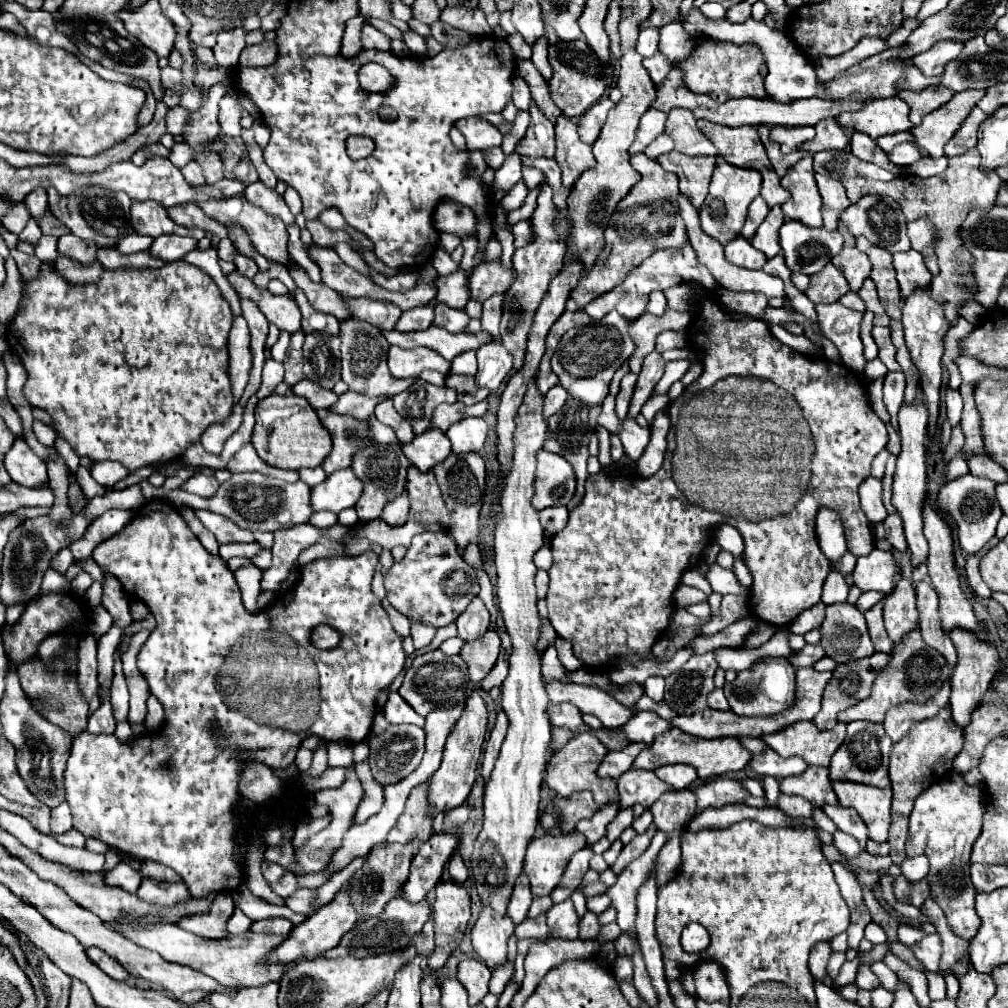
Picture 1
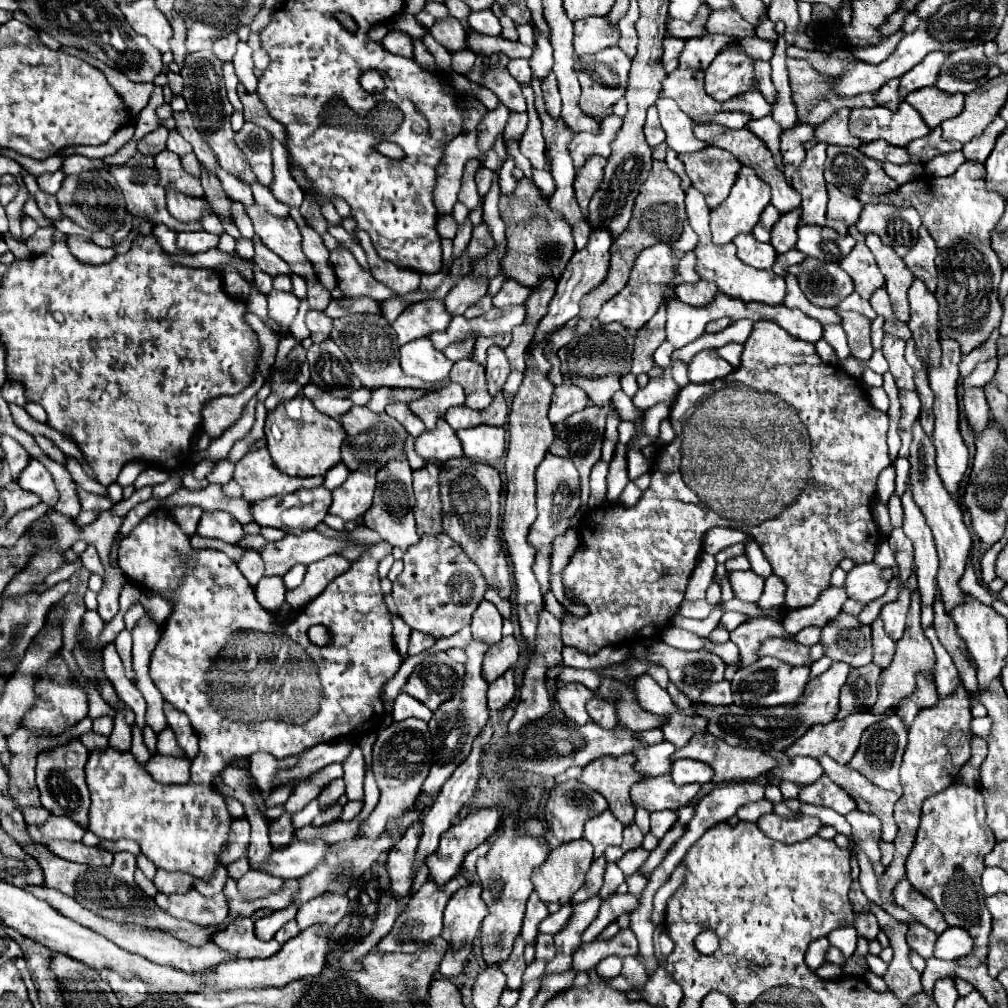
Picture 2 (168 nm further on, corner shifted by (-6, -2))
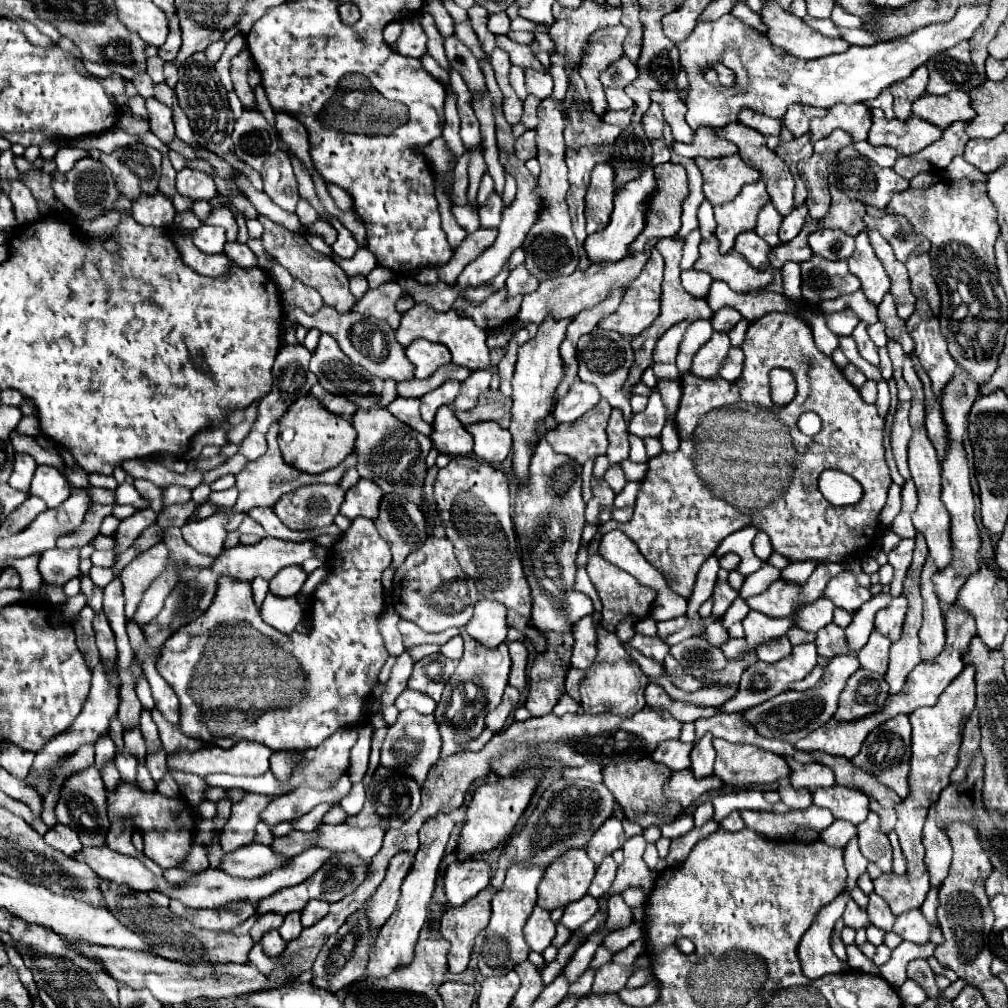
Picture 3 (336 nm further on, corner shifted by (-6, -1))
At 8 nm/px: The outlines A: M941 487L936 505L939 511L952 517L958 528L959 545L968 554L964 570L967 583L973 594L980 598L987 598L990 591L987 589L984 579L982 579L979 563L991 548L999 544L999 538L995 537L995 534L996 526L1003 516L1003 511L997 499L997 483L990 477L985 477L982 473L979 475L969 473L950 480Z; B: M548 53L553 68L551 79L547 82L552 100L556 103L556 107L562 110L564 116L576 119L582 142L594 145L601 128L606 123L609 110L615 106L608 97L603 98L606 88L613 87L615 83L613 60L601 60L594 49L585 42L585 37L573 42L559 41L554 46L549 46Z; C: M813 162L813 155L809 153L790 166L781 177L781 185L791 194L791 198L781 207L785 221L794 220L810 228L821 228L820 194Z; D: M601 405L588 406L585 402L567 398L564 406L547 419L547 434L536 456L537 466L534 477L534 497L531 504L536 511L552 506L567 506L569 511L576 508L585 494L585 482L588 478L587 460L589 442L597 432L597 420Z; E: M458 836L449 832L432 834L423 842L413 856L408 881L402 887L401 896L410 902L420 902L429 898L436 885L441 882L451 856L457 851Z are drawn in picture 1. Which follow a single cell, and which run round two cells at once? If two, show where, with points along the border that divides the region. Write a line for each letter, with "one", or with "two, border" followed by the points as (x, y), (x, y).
A: two, border (994, 537), (979, 550), (968, 555)
B: two, border (602, 98), (598, 99), (584, 113), (575, 118)
C: one
D: two, border (543, 449), (558, 453), (571, 466), (574, 472), (575, 489), (567, 505)
E: one

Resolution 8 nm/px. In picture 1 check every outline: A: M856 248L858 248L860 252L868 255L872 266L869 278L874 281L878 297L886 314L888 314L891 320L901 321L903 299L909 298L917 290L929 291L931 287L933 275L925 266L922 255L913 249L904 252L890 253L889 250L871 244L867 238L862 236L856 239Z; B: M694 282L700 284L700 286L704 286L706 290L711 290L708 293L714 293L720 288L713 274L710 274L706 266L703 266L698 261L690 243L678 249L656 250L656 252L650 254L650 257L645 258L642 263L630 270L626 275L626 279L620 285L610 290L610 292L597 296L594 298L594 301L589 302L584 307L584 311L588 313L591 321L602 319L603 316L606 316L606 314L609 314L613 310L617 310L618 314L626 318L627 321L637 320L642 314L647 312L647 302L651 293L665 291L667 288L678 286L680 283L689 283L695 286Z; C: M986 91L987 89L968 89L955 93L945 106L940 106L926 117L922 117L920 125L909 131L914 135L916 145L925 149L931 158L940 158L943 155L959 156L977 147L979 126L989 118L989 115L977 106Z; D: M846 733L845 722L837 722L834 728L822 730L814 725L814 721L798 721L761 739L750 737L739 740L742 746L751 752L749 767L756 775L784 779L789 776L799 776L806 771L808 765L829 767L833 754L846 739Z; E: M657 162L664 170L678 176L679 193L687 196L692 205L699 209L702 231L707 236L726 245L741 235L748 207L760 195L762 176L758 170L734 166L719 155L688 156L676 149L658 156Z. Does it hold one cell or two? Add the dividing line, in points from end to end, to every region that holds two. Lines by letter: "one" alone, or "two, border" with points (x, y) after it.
A: two, border (893, 253), (894, 273), (903, 298)
B: one
C: two, border (976, 105), (945, 144), (945, 154)
D: two, border (760, 739), (779, 755), (783, 757), (799, 756), (809, 764)
E: two, border (717, 156), (708, 191), (699, 209)

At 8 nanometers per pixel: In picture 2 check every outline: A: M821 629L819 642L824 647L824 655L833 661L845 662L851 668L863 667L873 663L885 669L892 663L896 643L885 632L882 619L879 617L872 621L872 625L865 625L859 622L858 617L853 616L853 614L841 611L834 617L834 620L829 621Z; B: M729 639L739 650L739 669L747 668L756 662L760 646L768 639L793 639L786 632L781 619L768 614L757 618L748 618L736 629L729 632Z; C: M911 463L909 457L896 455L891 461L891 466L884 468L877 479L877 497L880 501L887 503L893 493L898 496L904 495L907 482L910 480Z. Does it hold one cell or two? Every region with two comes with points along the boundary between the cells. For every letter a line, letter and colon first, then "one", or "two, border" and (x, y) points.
A: two, border (871, 625), (871, 644), (872, 662)
B: one
C: two, border (891, 465), (894, 471), (895, 492)

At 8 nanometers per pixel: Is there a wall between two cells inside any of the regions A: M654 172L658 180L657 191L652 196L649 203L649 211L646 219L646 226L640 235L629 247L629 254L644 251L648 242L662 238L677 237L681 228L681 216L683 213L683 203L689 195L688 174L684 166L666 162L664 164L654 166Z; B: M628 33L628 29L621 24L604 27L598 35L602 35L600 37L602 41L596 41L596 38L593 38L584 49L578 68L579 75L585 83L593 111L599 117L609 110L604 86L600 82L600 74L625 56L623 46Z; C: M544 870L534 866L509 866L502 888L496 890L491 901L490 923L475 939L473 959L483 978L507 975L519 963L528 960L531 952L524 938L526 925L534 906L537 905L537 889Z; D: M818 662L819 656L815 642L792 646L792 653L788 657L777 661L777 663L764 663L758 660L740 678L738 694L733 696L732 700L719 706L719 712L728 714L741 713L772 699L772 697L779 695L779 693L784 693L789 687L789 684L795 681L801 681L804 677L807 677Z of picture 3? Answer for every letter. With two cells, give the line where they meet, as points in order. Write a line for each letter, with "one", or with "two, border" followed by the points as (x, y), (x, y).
A: one
B: one
C: one
D: one

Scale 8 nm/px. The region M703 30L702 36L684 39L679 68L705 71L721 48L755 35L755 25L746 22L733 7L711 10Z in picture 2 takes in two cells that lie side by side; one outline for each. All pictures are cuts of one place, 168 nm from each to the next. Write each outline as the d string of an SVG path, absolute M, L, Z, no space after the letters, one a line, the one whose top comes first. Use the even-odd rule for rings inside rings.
M733 7L711 10L703 30L714 35L735 37L736 41L755 35L755 25L746 22Z
M705 33L699 37L687 37L681 47L679 68L705 71L710 67L720 49L736 42L735 37Z

